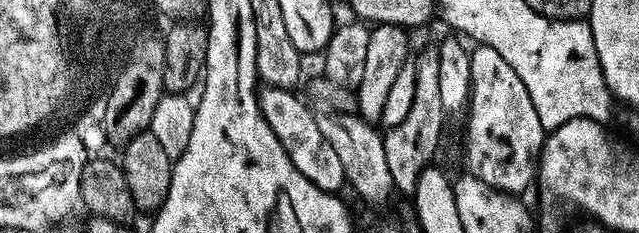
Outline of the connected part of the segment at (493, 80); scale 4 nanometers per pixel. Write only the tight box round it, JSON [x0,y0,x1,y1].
[466,45,546,195]

